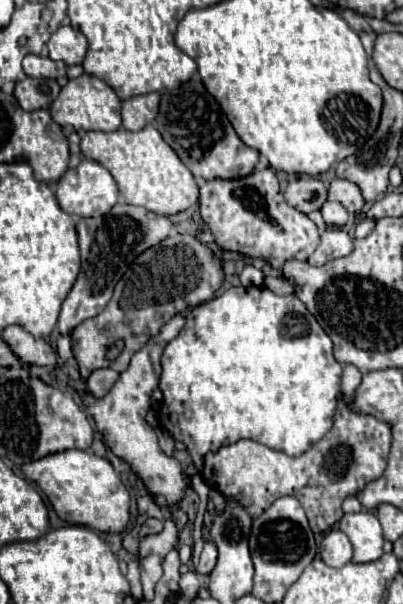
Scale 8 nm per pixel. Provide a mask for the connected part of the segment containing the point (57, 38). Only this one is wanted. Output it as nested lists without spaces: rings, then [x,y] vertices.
[[[66,25],[50,35],[48,49],[50,49],[50,57],[54,61],[64,61],[66,65],[76,65],[76,63],[82,63],[88,43],[80,31]]]

